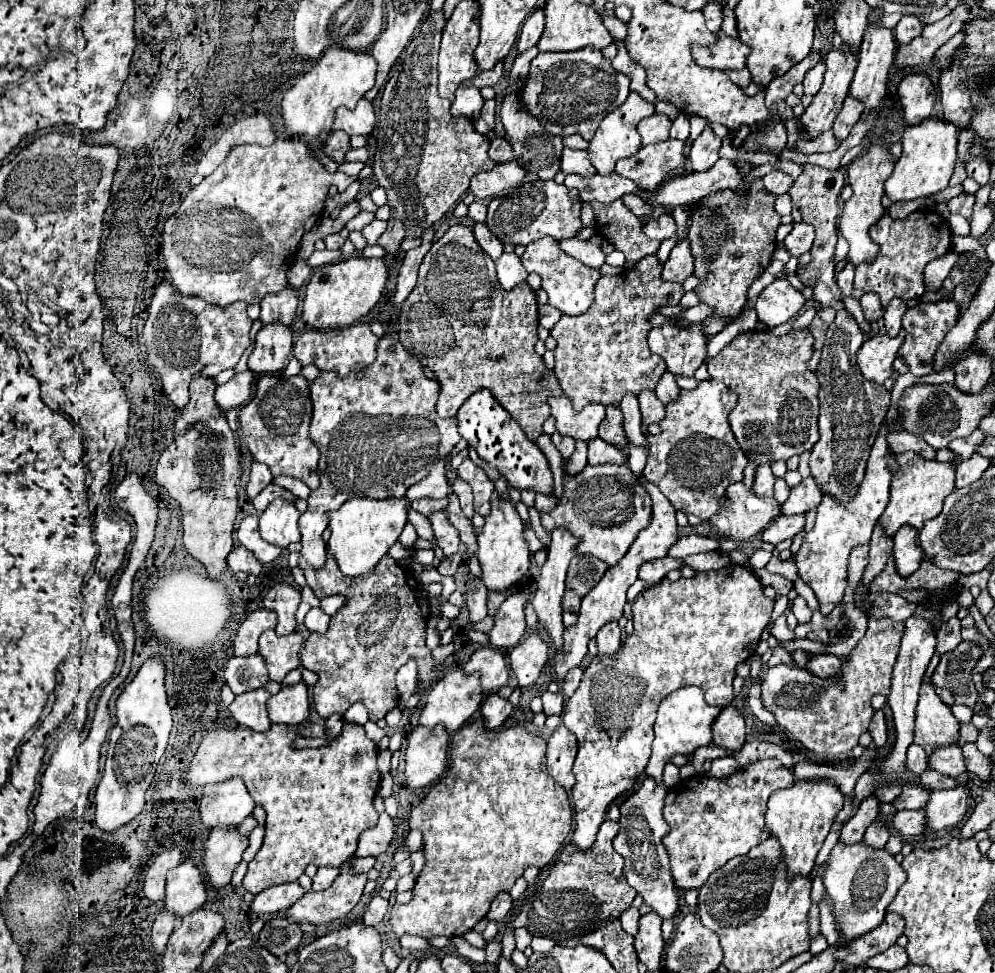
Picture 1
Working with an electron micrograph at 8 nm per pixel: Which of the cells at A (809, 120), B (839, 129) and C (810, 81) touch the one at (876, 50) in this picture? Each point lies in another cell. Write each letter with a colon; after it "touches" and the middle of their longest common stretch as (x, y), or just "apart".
A: touches (852, 76)
B: touches (857, 103)
C: apart

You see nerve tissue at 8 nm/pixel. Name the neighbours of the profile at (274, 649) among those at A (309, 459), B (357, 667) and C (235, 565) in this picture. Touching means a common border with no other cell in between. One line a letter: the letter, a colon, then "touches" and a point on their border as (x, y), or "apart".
A: apart
B: touches (300, 653)
C: apart

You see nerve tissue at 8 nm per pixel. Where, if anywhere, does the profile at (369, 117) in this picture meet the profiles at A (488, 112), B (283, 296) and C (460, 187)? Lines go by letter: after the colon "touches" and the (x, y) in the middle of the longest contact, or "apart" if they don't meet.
A: apart
B: apart
C: touches (375, 122)

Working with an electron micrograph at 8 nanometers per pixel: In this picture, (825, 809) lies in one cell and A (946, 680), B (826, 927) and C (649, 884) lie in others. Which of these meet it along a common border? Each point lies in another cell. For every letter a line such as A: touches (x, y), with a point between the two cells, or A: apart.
A: apart
B: apart
C: apart

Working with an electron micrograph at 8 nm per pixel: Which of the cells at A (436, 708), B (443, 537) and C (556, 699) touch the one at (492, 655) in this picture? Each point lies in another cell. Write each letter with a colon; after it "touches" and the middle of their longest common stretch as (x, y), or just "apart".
A: touches (478, 678)
B: apart
C: apart

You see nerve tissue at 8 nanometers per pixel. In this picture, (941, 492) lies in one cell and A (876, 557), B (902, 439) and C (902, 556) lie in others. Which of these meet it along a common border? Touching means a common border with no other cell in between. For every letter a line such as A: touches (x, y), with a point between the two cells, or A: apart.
A: touches (885, 530)
B: touches (917, 453)
C: touches (904, 525)

